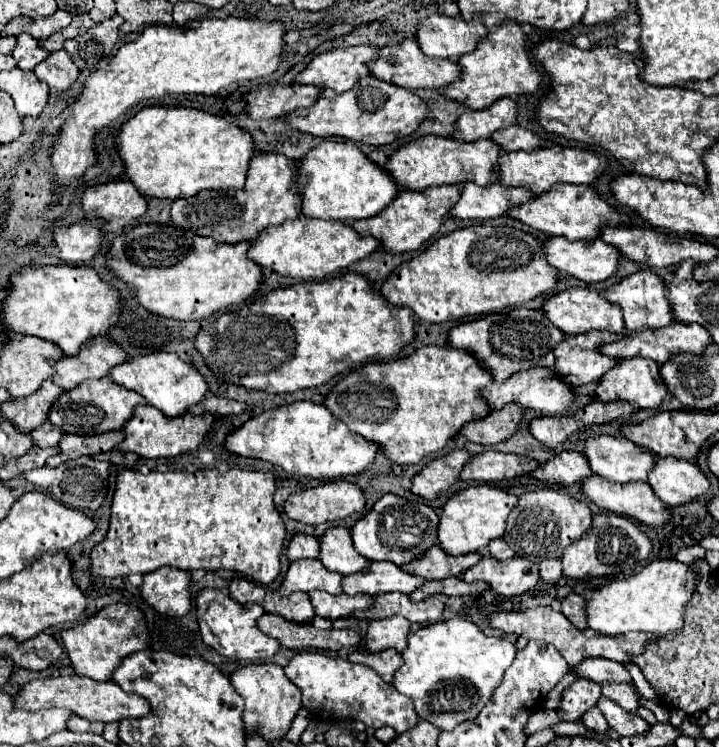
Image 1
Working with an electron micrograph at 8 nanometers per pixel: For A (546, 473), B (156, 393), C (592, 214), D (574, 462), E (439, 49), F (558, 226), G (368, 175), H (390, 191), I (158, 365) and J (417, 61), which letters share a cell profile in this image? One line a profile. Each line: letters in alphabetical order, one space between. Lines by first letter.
A D
B I
C F
E
G H
J

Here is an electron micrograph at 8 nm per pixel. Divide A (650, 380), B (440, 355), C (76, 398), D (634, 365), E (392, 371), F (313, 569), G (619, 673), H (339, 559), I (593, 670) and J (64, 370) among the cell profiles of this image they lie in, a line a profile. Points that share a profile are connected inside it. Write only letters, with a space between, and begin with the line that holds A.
A D
B E
C
F
G I
H
J

